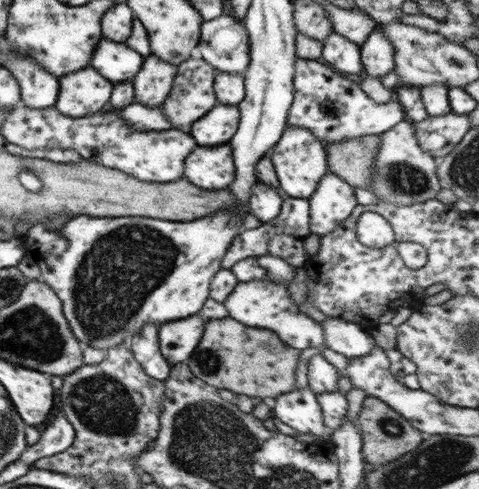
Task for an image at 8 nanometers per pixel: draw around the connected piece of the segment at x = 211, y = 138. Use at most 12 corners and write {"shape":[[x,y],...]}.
{"shape":[[216,104],[187,132],[196,146],[217,146],[235,134],[239,111]]}

